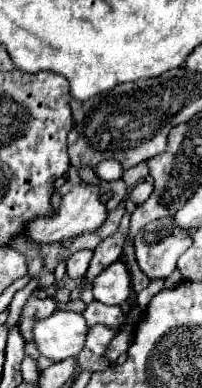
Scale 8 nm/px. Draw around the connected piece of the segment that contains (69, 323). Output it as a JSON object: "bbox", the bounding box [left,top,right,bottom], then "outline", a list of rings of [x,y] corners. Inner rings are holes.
{"bbox":[34,310,88,362],"outline":[[[56,310],[50,318],[36,322],[34,342],[42,356],[62,362],[80,354],[86,342],[86,330],[88,326],[82,314]]]}

